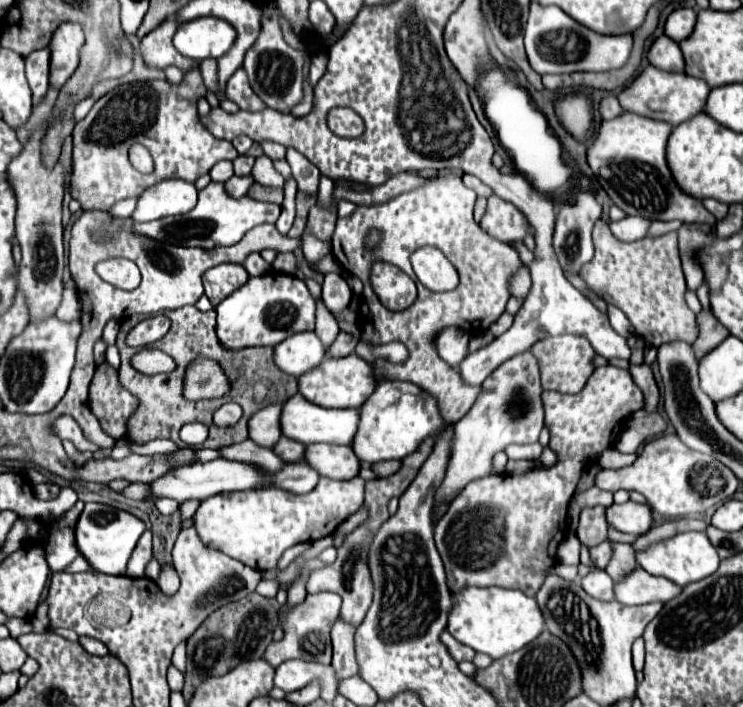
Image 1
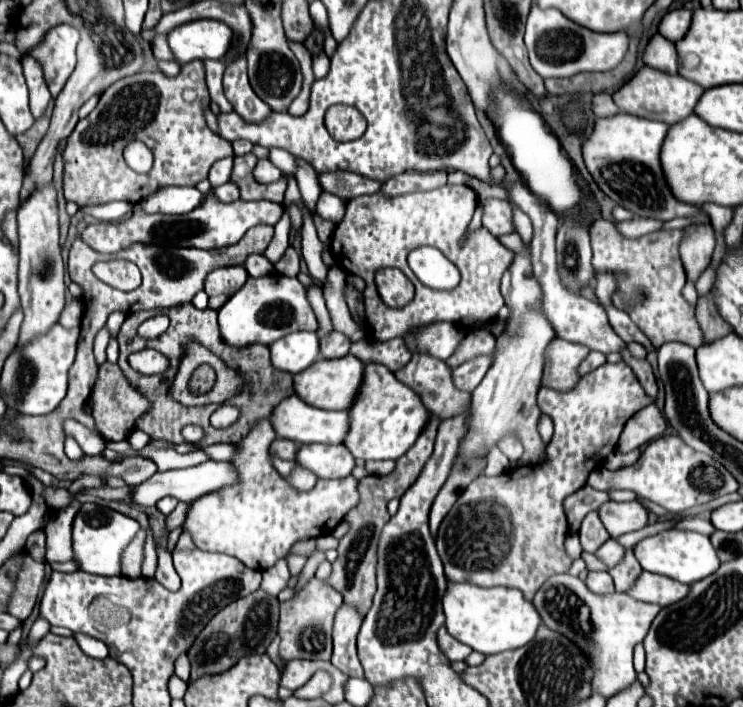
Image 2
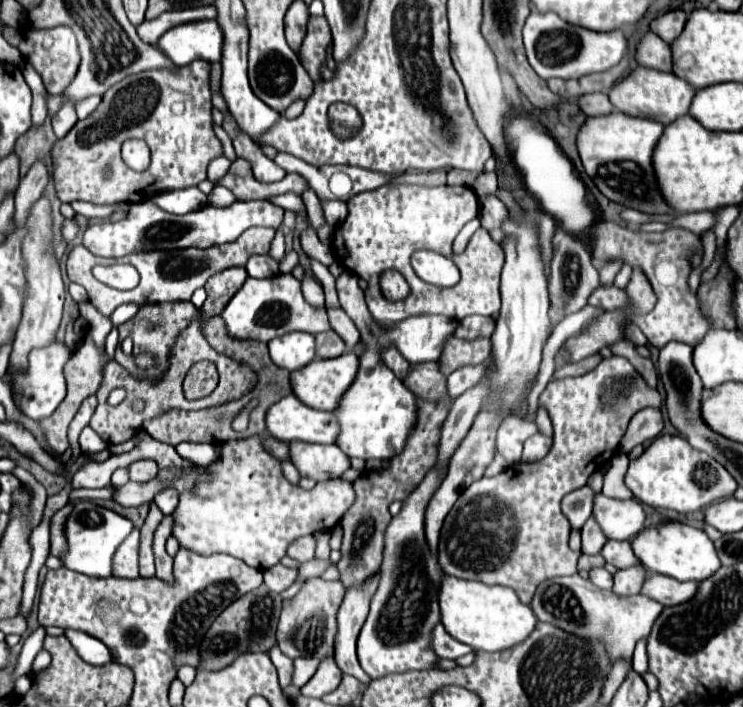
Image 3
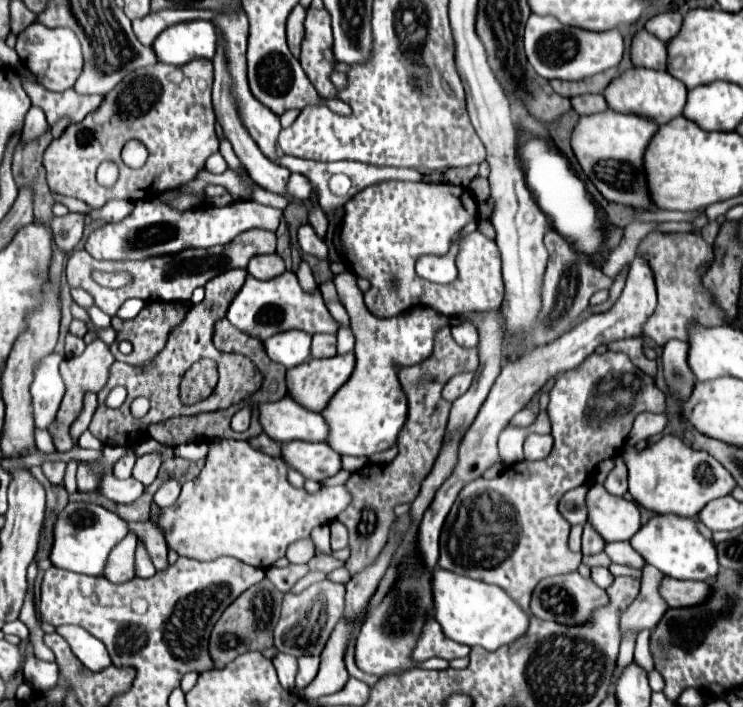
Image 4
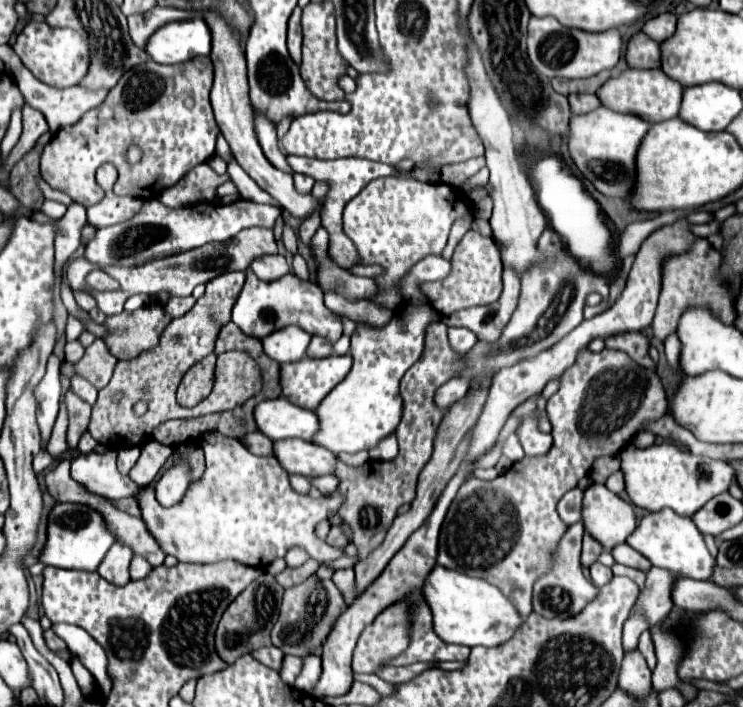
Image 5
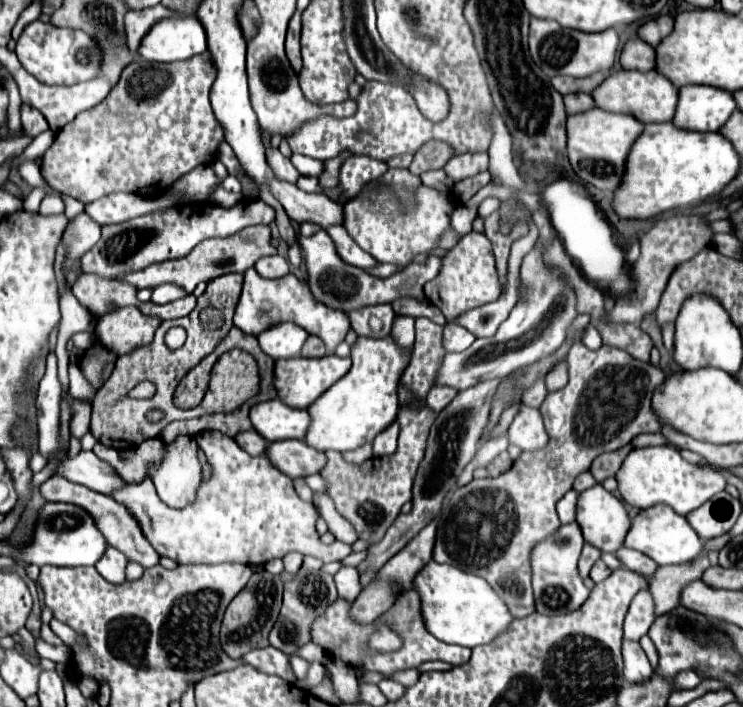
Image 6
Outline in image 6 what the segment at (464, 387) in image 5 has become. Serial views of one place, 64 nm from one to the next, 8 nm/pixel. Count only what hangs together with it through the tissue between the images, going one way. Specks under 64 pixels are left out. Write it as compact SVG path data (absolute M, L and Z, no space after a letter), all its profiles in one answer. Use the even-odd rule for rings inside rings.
M432 388L426 396L426 406L434 412L440 412L458 392L454 388Z

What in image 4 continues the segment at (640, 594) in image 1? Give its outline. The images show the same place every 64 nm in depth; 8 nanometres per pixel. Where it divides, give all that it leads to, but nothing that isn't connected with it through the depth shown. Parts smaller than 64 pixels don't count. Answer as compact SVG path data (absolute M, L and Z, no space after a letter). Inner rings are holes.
M664 578L660 586L662 598L672 608L688 608L694 604L700 604L706 600L710 590L708 582L696 582L696 580L676 580L676 578Z

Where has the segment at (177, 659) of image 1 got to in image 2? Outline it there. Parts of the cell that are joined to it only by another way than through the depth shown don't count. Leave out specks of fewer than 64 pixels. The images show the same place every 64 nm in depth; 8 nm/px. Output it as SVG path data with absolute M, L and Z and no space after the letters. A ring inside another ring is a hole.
M180 656L180 658L176 660L176 676L182 678L184 682L190 680L190 662L188 662L186 656Z

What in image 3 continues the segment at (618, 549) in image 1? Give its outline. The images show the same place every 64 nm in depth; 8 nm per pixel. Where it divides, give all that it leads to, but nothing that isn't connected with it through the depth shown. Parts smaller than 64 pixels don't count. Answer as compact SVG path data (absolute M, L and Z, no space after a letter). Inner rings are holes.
M634 566L634 568L626 568L614 574L614 586L612 592L616 596L630 596L630 594L638 594L642 588L642 580L646 580L646 570L644 566Z

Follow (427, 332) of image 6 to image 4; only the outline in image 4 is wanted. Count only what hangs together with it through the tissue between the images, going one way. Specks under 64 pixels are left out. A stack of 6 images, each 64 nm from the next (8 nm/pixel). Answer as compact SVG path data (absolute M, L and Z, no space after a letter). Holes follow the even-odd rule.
M440 328L438 340L434 340L434 352L430 354L430 360L424 360L416 366L402 368L398 372L402 390L408 398L408 418L402 428L402 434L398 436L398 456L390 464L368 462L364 468L352 472L344 484L352 494L352 502L338 516L338 520L350 532L352 556L346 560L346 568L352 574L364 570L368 564L376 560L396 520L394 508L398 504L412 502L420 492L422 480L432 470L432 464L442 446L442 438L448 424L448 412L450 412L450 404L440 398L442 386L458 372L476 370L476 368L478 368L478 348L470 348L470 350L460 348L458 344L454 344L450 336L450 328Z

